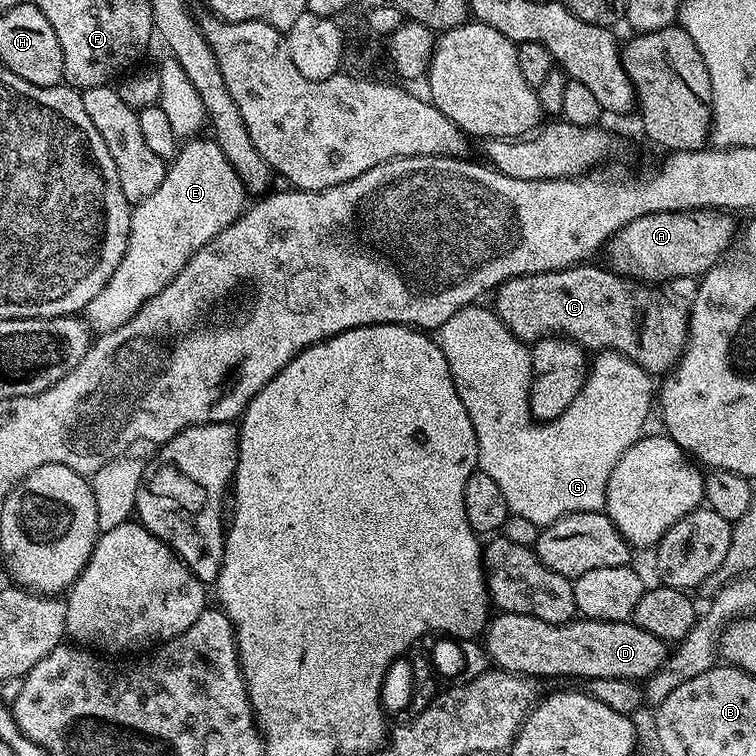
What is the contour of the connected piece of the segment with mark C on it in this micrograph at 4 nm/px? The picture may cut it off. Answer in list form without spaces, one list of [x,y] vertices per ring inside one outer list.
[[[581,262],[570,268],[559,268],[557,272],[535,272],[529,276],[515,276],[504,281],[494,292],[494,311],[497,318],[506,325],[509,332],[525,342],[555,336],[573,340],[585,350],[596,348],[595,350],[622,354],[653,378],[660,378],[671,372],[688,342],[689,313],[685,305],[683,308],[682,305],[667,300],[662,293],[652,289],[655,287],[637,286],[631,279],[592,263]]]

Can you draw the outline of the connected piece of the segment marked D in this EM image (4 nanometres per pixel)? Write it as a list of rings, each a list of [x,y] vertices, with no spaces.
[[[513,612],[493,615],[482,633],[482,643],[489,661],[499,671],[525,678],[580,676],[584,680],[622,678],[644,682],[670,655],[665,641],[646,634],[646,630],[631,622],[573,618],[566,624],[551,624],[537,616]]]

